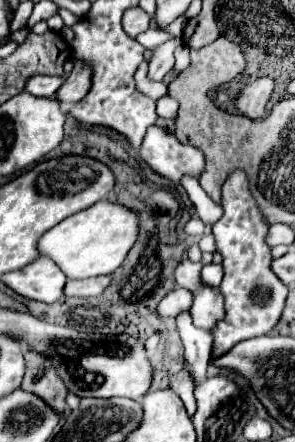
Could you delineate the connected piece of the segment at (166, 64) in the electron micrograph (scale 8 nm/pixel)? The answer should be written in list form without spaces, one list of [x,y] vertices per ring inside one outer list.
[[[165,42],[159,44],[151,50],[151,60],[149,60],[149,76],[153,80],[163,80],[163,76],[173,68],[175,60],[173,60],[173,52],[175,52],[177,44],[173,42]]]

